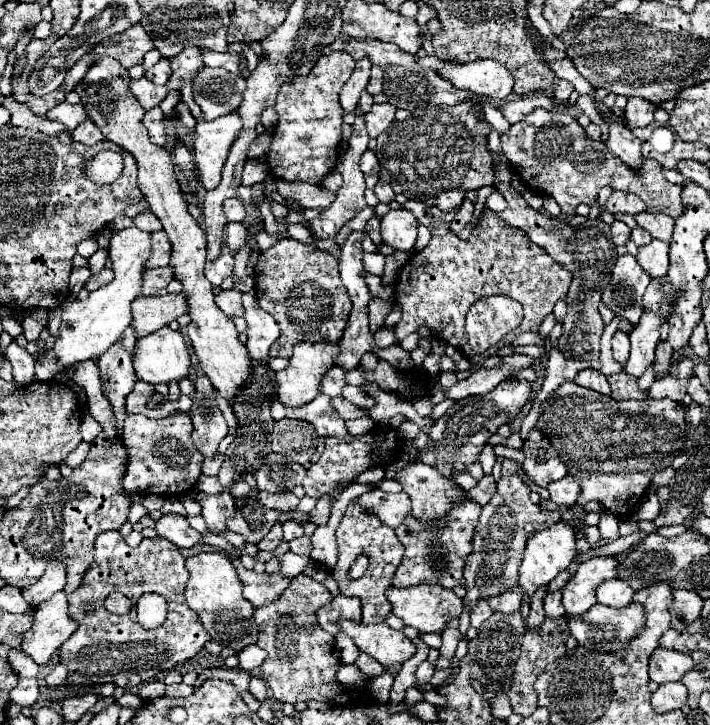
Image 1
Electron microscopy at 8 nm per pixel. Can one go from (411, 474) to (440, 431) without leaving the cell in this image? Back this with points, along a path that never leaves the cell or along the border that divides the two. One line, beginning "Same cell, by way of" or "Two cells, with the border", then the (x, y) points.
Two cells, with the border (418, 461), (422, 462), (423, 464), (428, 464), (429, 466), (435, 467), (435, 470), (438, 470), (439, 474), (442, 474), (445, 478), (453, 480)

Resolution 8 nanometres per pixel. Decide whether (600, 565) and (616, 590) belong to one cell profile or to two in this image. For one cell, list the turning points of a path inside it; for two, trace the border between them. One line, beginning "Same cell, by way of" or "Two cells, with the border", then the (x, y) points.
Two cells, with the border (596, 603), (595, 594), (597, 588), (607, 580), (616, 579)

